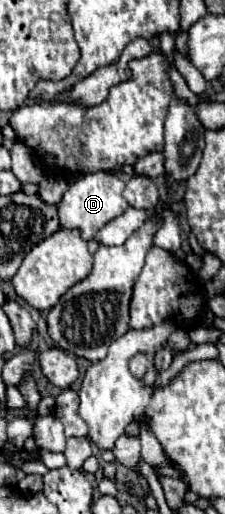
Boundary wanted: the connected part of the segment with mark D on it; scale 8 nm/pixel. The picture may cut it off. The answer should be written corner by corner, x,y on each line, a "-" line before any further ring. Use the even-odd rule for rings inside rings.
91,173
79,177
69,189
65,191
61,203
59,203
59,219
65,229
81,229
81,237
85,241
93,239
97,231
107,225
111,219
119,217
125,209
129,209
129,203
123,199
123,189
125,183
115,175
115,173

